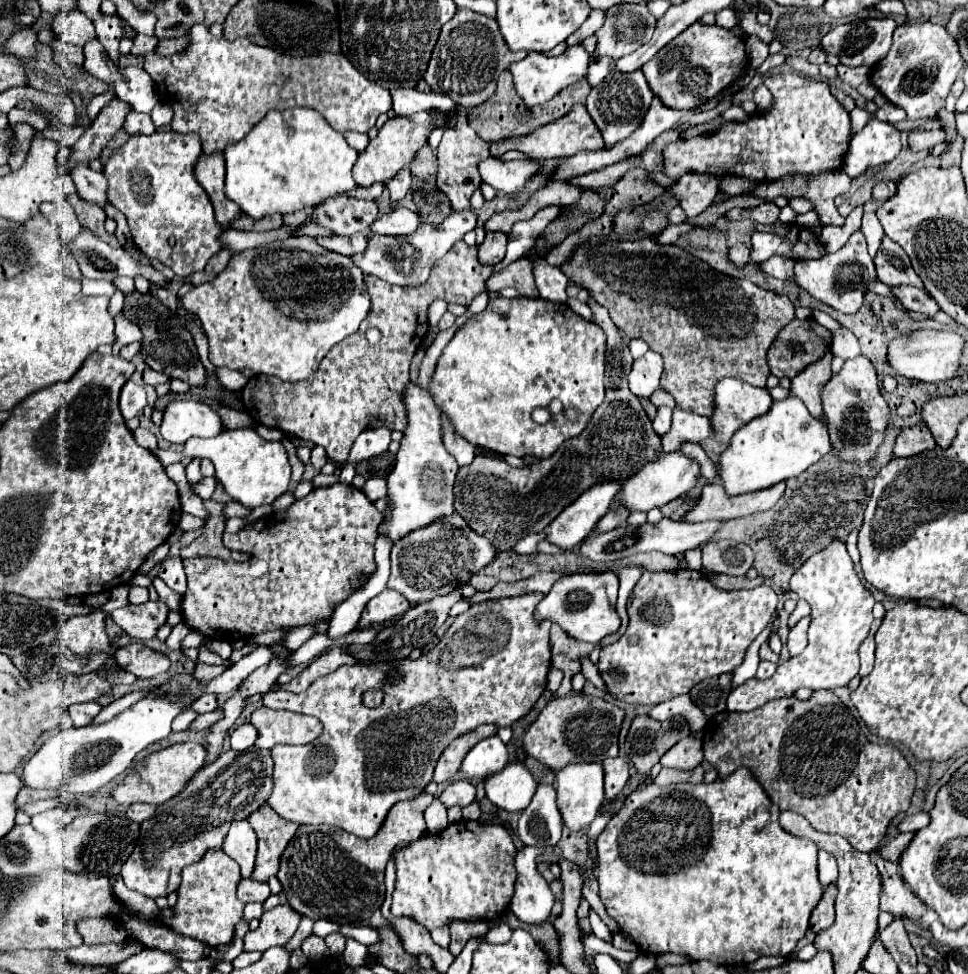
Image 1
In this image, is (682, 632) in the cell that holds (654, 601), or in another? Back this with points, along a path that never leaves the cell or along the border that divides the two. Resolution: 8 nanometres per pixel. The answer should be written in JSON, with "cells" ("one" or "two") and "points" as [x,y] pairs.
{"cells":"one","points":[[681,633]]}

